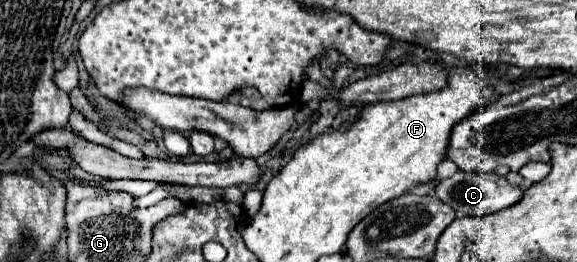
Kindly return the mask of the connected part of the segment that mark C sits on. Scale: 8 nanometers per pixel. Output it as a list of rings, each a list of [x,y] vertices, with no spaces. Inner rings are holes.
[[[457,172],[447,180],[439,180],[437,188],[435,188],[435,196],[449,204],[457,216],[485,216],[485,214],[493,214],[499,210],[505,210],[513,204],[517,204],[523,198],[523,190],[517,184],[509,184],[503,176],[497,174],[465,174],[465,172]]]

